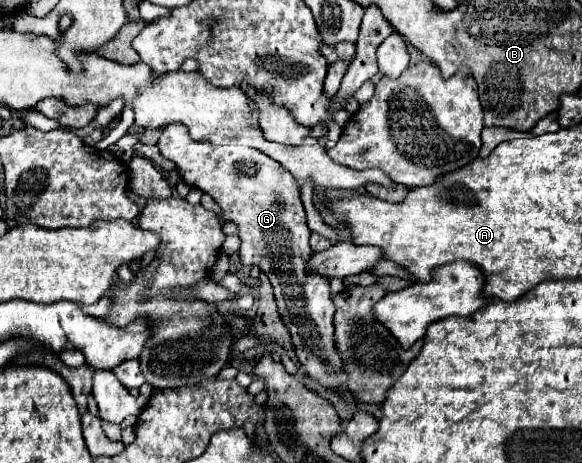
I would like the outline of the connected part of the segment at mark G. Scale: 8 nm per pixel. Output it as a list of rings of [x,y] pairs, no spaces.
[[[169,124],[159,138],[161,154],[171,160],[183,180],[209,194],[221,208],[221,216],[239,226],[241,262],[259,266],[273,284],[279,314],[291,332],[301,368],[321,386],[345,392],[347,376],[333,350],[333,314],[329,280],[309,270],[309,228],[295,178],[259,150],[243,146],[207,146],[189,138],[183,124]]]

